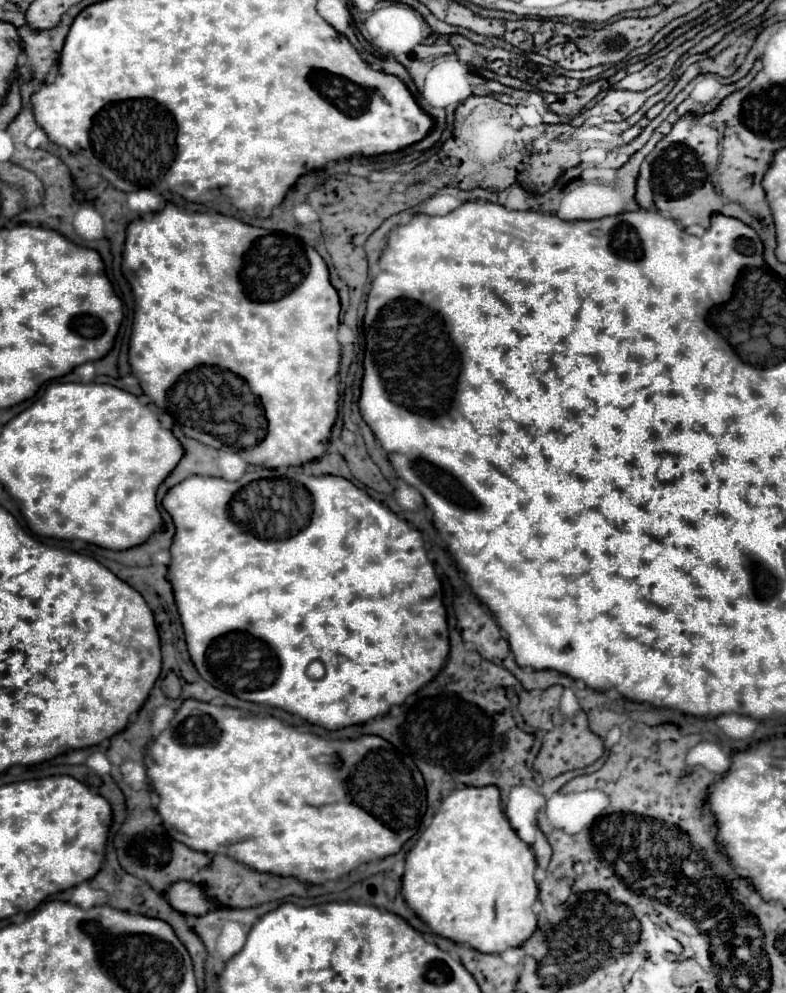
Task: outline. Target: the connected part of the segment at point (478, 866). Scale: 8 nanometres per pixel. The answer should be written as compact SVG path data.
M462 787L442 799L440 811L430 827L408 853L402 893L406 903L434 933L454 943L470 945L480 953L504 953L510 947L520 947L538 927L538 915L532 911L532 905L538 901L538 883L534 881L536 867L532 847L516 835L502 811L498 787Z

